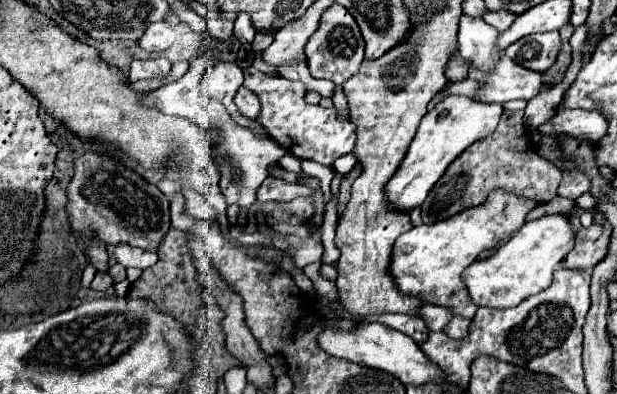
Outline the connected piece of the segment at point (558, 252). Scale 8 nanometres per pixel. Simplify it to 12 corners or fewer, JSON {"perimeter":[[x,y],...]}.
{"perimeter":[[562,215],[524,223],[464,271],[470,299],[508,309],[552,283],[574,247]]}

